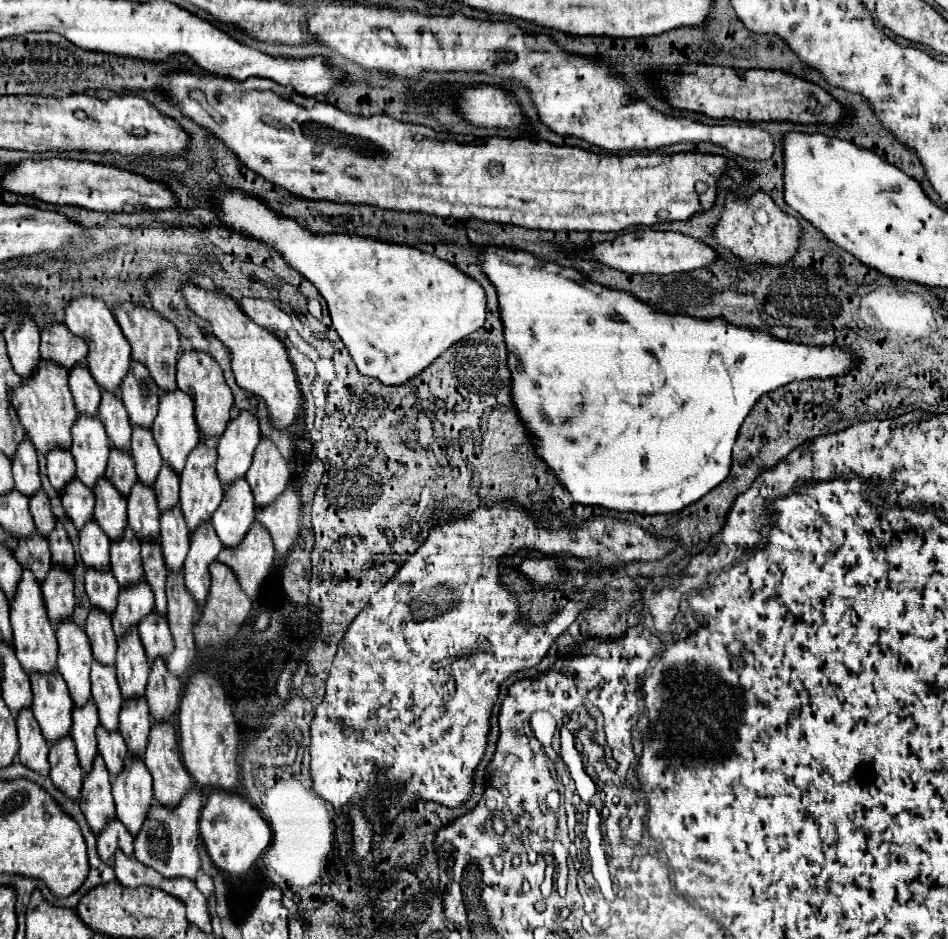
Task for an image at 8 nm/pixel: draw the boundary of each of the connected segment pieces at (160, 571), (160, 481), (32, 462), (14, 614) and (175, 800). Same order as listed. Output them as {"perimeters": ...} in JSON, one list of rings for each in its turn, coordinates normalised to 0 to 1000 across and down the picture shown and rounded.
{"perimeters":[[[[150,580],[150,602],[152,602],[152,617],[160,625],[165,636],[165,653],[175,655],[175,614],[177,606],[173,602],[173,593],[169,580]]],[[[173,493],[169,504],[167,504],[167,510],[165,510],[165,517],[162,517],[162,523],[165,523],[165,531],[167,531],[167,542],[173,546],[177,544],[179,540],[186,540],[188,538],[188,525],[190,525],[190,510],[188,506]]],[[[25,468],[19,474],[19,482],[13,491],[13,502],[15,502],[15,512],[17,521],[27,527],[30,531],[36,529],[44,521],[42,517],[42,506],[40,506],[40,489],[38,489],[38,478],[32,472],[32,468]]],[[[25,606],[25,614],[21,619],[21,625],[11,640],[11,663],[15,670],[15,693],[17,700],[27,717],[55,717],[59,715],[59,695],[61,695],[61,685],[59,685],[59,674],[57,668],[51,661],[46,638],[42,623],[38,621],[34,608]]],[[[162,770],[160,778],[158,778],[158,789],[156,789],[156,798],[152,802],[152,813],[156,817],[156,821],[162,827],[162,851],[175,859],[181,862],[186,857],[190,857],[190,853],[194,851],[194,847],[205,838],[205,832],[200,827],[200,823],[196,821],[190,800],[188,800],[188,791],[186,791],[186,776],[181,770]]]]}

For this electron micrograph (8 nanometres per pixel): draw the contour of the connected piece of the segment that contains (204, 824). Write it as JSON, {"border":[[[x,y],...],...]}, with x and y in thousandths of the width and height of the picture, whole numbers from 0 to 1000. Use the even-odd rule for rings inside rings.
{"border":[[[226,842],[219,849],[211,866],[211,889],[217,898],[219,911],[224,913],[226,921],[243,932],[259,930],[266,923],[266,919],[283,904],[287,896],[283,876],[274,870],[268,857],[251,849],[249,845],[241,845],[241,842]]]}

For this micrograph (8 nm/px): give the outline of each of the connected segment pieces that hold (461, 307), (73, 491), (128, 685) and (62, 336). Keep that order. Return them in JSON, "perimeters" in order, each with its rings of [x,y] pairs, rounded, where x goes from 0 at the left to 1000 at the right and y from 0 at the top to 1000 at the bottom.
{"perimeters":[[[[232,201],[228,206],[226,223],[232,227],[238,242],[249,246],[257,246],[266,252],[274,252],[289,267],[297,269],[302,280],[310,284],[316,293],[321,293],[344,318],[346,331],[357,353],[359,361],[369,374],[371,384],[378,395],[386,401],[399,404],[405,410],[428,410],[435,401],[441,401],[460,380],[464,380],[473,370],[481,363],[494,359],[502,350],[511,346],[513,338],[513,312],[511,308],[483,289],[479,282],[445,269],[437,263],[428,261],[411,261],[392,252],[367,250],[367,248],[350,248],[350,250],[331,250],[325,244],[316,242],[308,233],[293,231],[287,223],[283,223],[270,210],[264,210],[255,203]]],[[[78,510],[76,517],[72,517],[72,521],[65,525],[65,538],[82,565],[99,553],[99,525],[82,510]]],[[[137,670],[124,683],[124,702],[122,702],[122,719],[131,747],[146,744],[152,740],[156,727],[158,710],[154,706],[154,695],[143,670]]],[[[55,346],[44,353],[42,378],[46,384],[55,384],[68,393],[78,393],[80,389],[89,389],[93,380],[93,367],[76,357],[70,346]]]]}

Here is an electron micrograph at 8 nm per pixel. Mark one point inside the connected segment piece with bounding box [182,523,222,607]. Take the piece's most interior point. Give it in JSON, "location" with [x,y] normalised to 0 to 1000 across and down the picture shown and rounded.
{"location":[215,580]}

